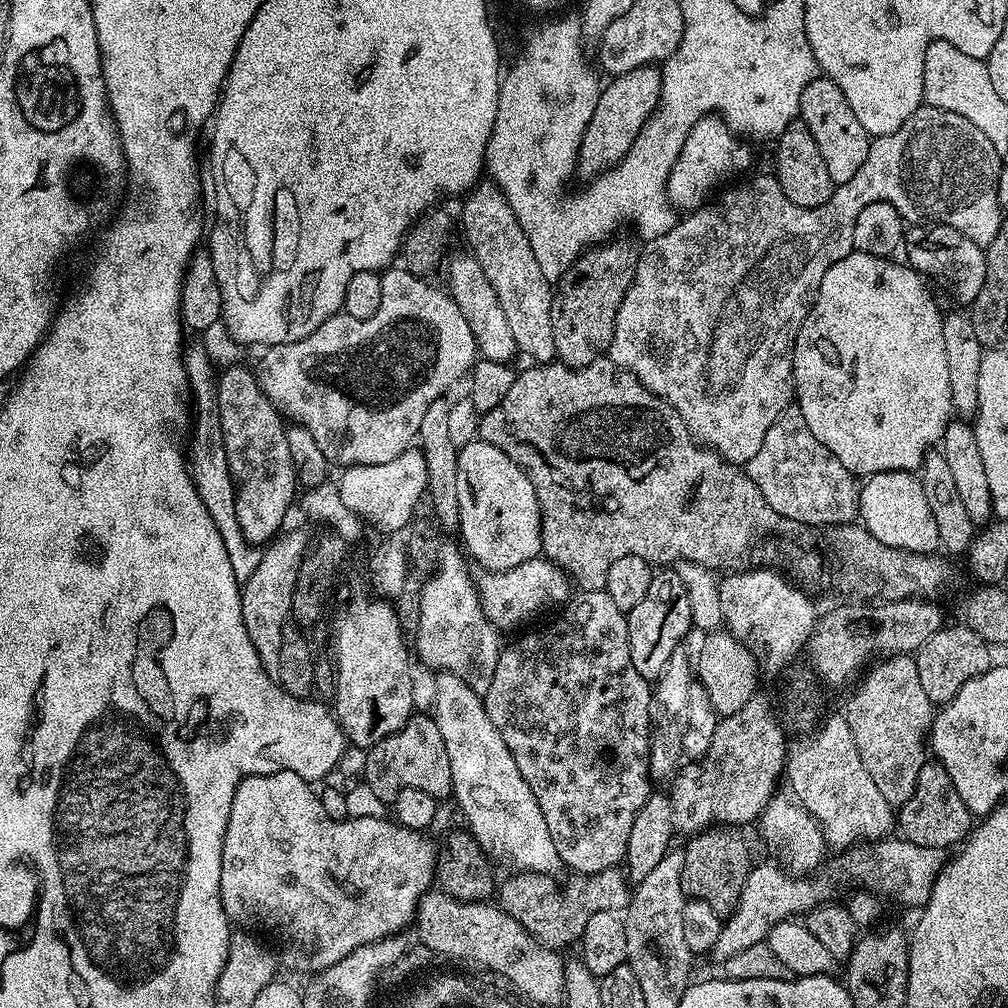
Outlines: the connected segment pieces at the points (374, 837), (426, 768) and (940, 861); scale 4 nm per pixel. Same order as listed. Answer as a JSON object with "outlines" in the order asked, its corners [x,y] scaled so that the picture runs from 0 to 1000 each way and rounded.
{"outlines":[[[[266,766],[263,770],[245,770],[238,777],[232,788],[232,796],[228,800],[228,812],[222,828],[218,890],[227,914],[234,915],[239,905],[248,916],[267,921],[280,936],[290,939],[276,944],[281,959],[283,956],[284,959],[295,960],[298,964],[316,966],[325,959],[331,958],[332,955],[339,954],[349,945],[358,943],[364,937],[375,936],[393,925],[404,922],[412,914],[417,893],[430,880],[429,872],[432,874],[435,869],[435,841],[421,830],[424,828],[420,824],[401,821],[389,812],[355,811],[331,814],[324,810],[316,789],[312,784],[310,787],[310,782],[311,779],[300,773],[295,766]]],[[[410,708],[400,722],[364,743],[362,750],[365,751],[361,754],[360,777],[365,778],[382,796],[392,792],[395,784],[428,783],[429,777],[446,764],[446,752],[442,752],[442,740],[438,736],[438,728],[435,728],[435,716],[429,708]]],[[[894,829],[850,834],[841,847],[844,849],[842,866],[851,863],[847,873],[850,878],[857,880],[854,882],[871,886],[874,890],[886,888],[891,894],[910,901],[920,897],[926,877],[940,854],[939,842],[911,839]]]]}

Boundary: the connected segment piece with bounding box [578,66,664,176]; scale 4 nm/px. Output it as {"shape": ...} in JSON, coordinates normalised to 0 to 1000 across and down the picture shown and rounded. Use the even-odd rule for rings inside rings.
{"shape":[[[640,65],[606,76],[602,80],[604,83],[600,82],[596,86],[593,105],[589,105],[589,113],[575,142],[573,167],[576,172],[594,174],[608,167],[622,153],[639,127],[639,122],[655,104],[658,80],[659,73],[654,66]]]}

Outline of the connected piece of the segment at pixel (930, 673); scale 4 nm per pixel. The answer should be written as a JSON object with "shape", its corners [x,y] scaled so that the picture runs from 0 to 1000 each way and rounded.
{"shape":[[[948,617],[948,620],[933,623],[907,648],[911,661],[911,677],[915,677],[915,685],[919,685],[919,692],[923,692],[926,700],[944,697],[950,685],[962,677],[962,673],[970,673],[979,663],[985,662],[985,644],[959,618]]]}

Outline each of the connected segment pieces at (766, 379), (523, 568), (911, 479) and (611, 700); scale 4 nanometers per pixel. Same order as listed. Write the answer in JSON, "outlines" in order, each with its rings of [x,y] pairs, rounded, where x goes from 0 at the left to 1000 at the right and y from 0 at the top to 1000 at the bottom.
{"outlines":[[[[915,105],[898,123],[891,129],[887,129],[887,133],[868,136],[862,142],[859,161],[855,161],[851,173],[847,173],[843,181],[832,184],[815,204],[811,206],[788,204],[788,200],[784,200],[784,196],[776,192],[776,185],[766,173],[750,175],[747,179],[742,179],[739,183],[716,191],[711,202],[699,201],[686,212],[680,213],[683,215],[680,218],[678,215],[661,232],[651,234],[638,243],[639,247],[637,245],[634,247],[627,282],[621,288],[616,303],[613,304],[612,315],[608,321],[608,333],[601,346],[602,356],[608,357],[614,365],[626,369],[638,385],[657,394],[665,403],[669,403],[681,419],[683,426],[687,428],[688,434],[695,441],[705,442],[723,460],[741,461],[742,456],[756,446],[756,435],[760,435],[760,427],[768,423],[768,419],[778,410],[778,406],[783,404],[787,396],[786,352],[792,327],[796,327],[796,319],[800,319],[804,312],[806,301],[810,299],[810,293],[815,284],[815,276],[819,276],[819,268],[823,268],[827,260],[839,256],[847,248],[845,237],[847,220],[851,220],[851,212],[855,212],[855,208],[859,208],[863,200],[883,200],[902,223],[938,222],[946,228],[954,228],[958,236],[962,236],[971,246],[978,248],[986,240],[992,221],[998,217],[997,211],[992,211],[994,209],[992,201],[994,160],[992,159],[994,155],[986,149],[986,141],[982,141],[982,137],[978,137],[978,133],[974,133],[974,129],[966,125],[966,121],[961,121],[959,117],[954,117],[954,113],[946,113],[942,109]]],[[[533,554],[530,556],[523,556],[514,562],[510,562],[501,567],[487,567],[481,566],[481,570],[474,575],[474,586],[476,588],[476,600],[480,602],[480,610],[489,619],[493,625],[501,625],[500,623],[512,623],[515,619],[520,619],[523,615],[531,613],[535,607],[540,607],[543,603],[551,604],[553,601],[559,600],[564,594],[565,576],[560,570],[558,564],[553,560],[548,559],[543,554]]],[[[872,468],[860,473],[853,485],[852,515],[861,528],[871,534],[871,538],[884,544],[922,550],[933,544],[927,510],[923,510],[919,490],[915,490],[912,471],[904,468]]],[[[578,585],[572,586],[555,604],[556,611],[552,611],[545,617],[541,623],[536,623],[533,627],[524,627],[521,631],[513,633],[509,639],[501,638],[496,645],[494,653],[494,661],[490,661],[490,673],[486,673],[486,685],[482,685],[482,688],[478,692],[482,700],[482,708],[486,708],[486,716],[490,716],[490,720],[494,720],[494,728],[498,728],[498,736],[502,736],[502,740],[506,744],[506,748],[510,752],[510,756],[514,760],[514,764],[518,768],[518,772],[522,772],[522,776],[526,780],[526,784],[530,788],[530,792],[534,796],[534,800],[538,804],[538,812],[542,812],[542,823],[546,823],[546,831],[550,835],[550,839],[556,848],[557,858],[562,862],[566,863],[571,867],[582,867],[585,865],[596,865],[601,861],[607,861],[614,858],[618,854],[621,847],[621,839],[625,835],[625,819],[629,819],[629,812],[633,808],[633,804],[637,804],[637,800],[643,795],[645,789],[645,748],[647,747],[647,735],[649,733],[649,721],[647,722],[647,702],[649,706],[649,687],[645,682],[645,677],[641,673],[637,673],[637,669],[633,669],[633,665],[629,665],[629,657],[625,657],[625,637],[623,636],[623,612],[617,605],[613,605],[613,601],[609,601],[609,593],[605,593],[602,585],[594,587],[581,587]]]]}

